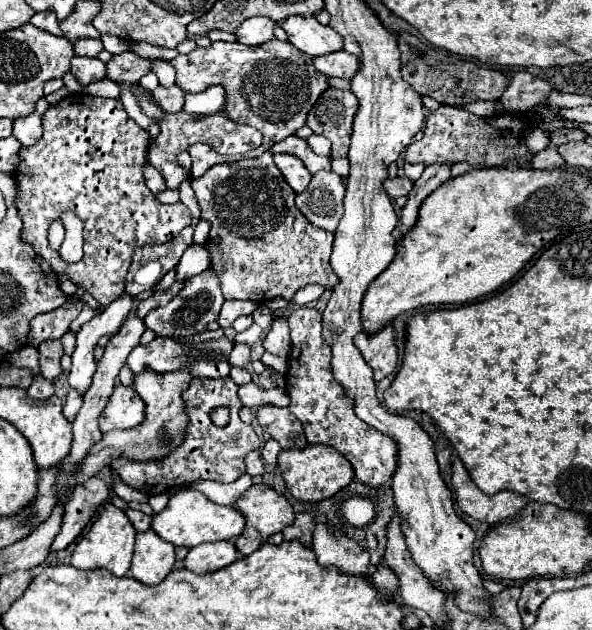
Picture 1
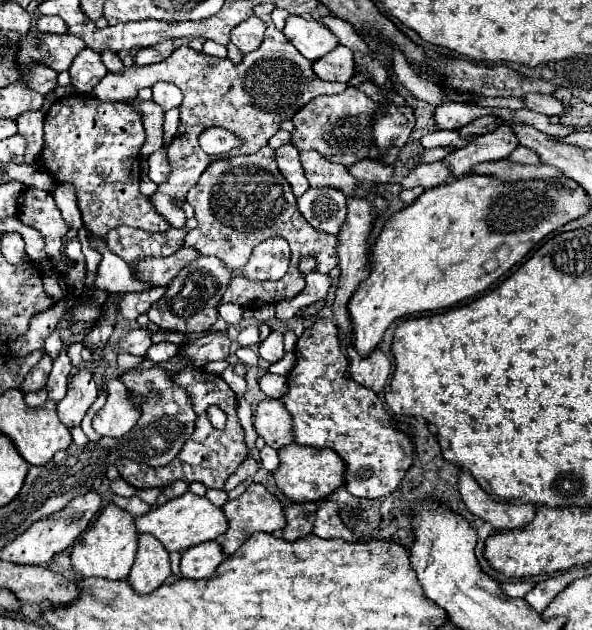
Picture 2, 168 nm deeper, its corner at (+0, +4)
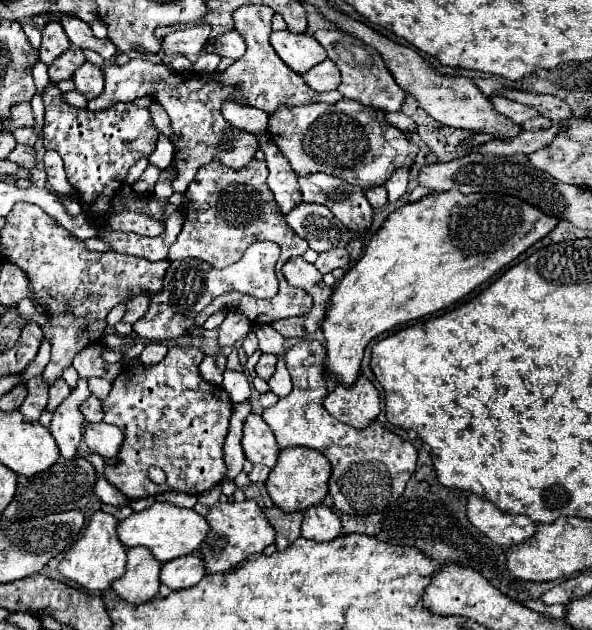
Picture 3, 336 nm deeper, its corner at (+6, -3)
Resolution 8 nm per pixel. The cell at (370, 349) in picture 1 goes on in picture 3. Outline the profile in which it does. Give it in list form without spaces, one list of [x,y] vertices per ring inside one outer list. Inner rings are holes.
[[[360,374],[352,386],[336,384],[336,388],[326,396],[324,408],[340,422],[364,428],[380,414],[380,394],[376,386]]]

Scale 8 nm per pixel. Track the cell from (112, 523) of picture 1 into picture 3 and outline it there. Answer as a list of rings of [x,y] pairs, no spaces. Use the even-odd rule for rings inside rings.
[[[102,510],[94,512],[84,536],[72,544],[72,548],[66,552],[64,560],[60,562],[58,566],[60,574],[84,586],[86,590],[92,592],[108,590],[110,584],[124,574],[124,566],[126,566],[126,548],[122,546],[120,538],[116,538],[118,536],[116,528],[118,528],[118,520],[114,520],[112,514],[106,514]]]

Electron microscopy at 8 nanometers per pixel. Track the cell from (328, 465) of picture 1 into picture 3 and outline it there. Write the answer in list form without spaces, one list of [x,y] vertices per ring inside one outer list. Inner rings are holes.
[[[284,448],[280,452],[280,458],[276,466],[272,468],[266,488],[272,498],[272,502],[284,510],[284,512],[294,512],[294,510],[306,510],[310,506],[322,504],[324,496],[328,494],[328,480],[332,474],[332,466],[324,454],[318,450],[310,448]]]

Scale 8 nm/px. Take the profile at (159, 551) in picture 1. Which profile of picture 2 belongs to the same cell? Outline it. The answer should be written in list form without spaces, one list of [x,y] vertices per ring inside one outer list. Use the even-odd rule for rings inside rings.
[[[140,535],[136,561],[128,575],[130,587],[136,593],[146,595],[158,589],[168,577],[170,577],[168,551],[164,549],[164,545],[160,545],[158,539],[152,539],[152,535]]]

